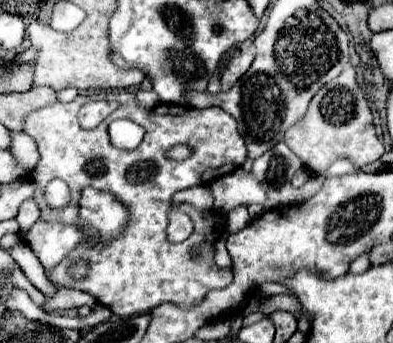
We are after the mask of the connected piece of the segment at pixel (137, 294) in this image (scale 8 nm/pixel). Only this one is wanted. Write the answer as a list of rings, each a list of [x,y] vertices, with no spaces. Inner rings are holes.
[[[109,91],[101,95],[79,95],[71,103],[55,103],[43,109],[37,109],[25,117],[25,133],[31,135],[41,153],[39,165],[33,169],[31,179],[37,181],[35,199],[41,209],[41,217],[45,221],[63,221],[75,223],[77,217],[77,197],[83,187],[107,189],[117,193],[117,197],[129,205],[131,219],[125,227],[125,233],[115,241],[109,241],[103,247],[85,247],[81,245],[73,251],[65,263],[53,271],[53,279],[65,287],[69,281],[75,281],[73,289],[81,289],[93,293],[97,301],[109,307],[117,317],[131,317],[153,311],[157,305],[171,301],[177,305],[195,305],[199,303],[207,291],[227,287],[233,281],[231,269],[217,267],[213,253],[217,239],[225,233],[225,223],[221,213],[217,211],[199,211],[193,207],[189,213],[195,221],[193,235],[183,243],[171,243],[167,239],[167,211],[171,207],[171,197],[177,191],[207,185],[217,177],[223,177],[237,167],[241,167],[247,159],[245,139],[237,131],[237,121],[225,113],[221,107],[209,109],[193,109],[183,105],[159,107],[157,111],[145,111],[137,105],[133,91]],[[93,99],[119,101],[119,109],[115,109],[99,127],[87,131],[77,123],[77,111],[81,105]],[[127,117],[139,123],[145,129],[145,137],[135,151],[119,151],[111,145],[107,127],[113,119]],[[173,145],[191,147],[191,157],[175,163],[165,157],[167,149]],[[51,179],[67,181],[71,201],[61,209],[51,209],[43,197],[43,189]],[[201,245],[201,257],[191,259],[191,249]],[[75,259],[85,259],[89,271],[83,279],[73,279],[69,267],[75,265]]]

